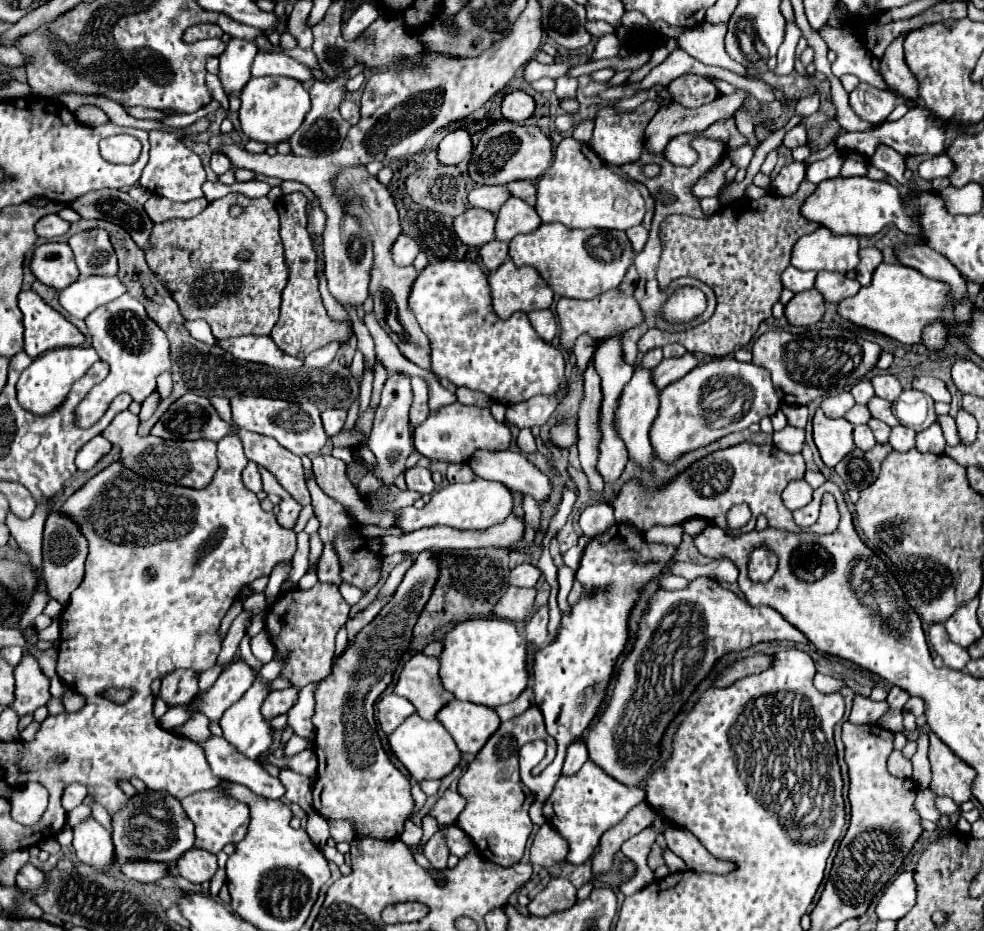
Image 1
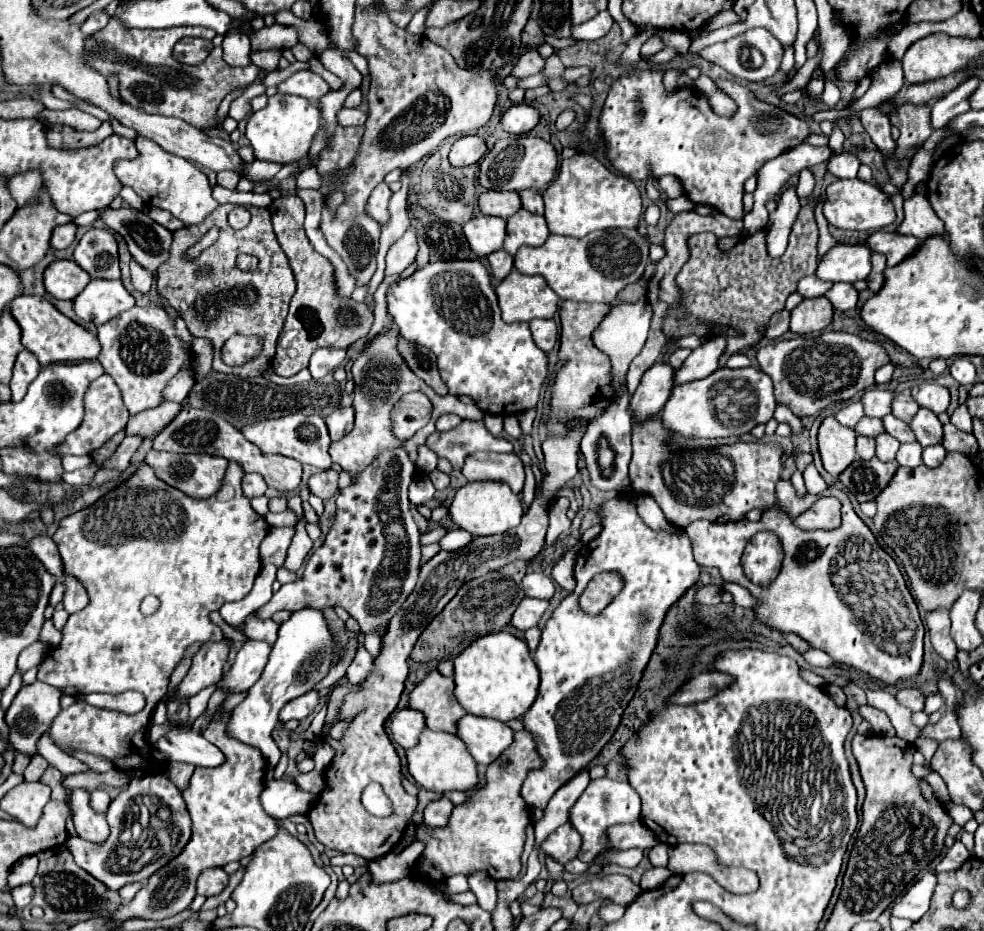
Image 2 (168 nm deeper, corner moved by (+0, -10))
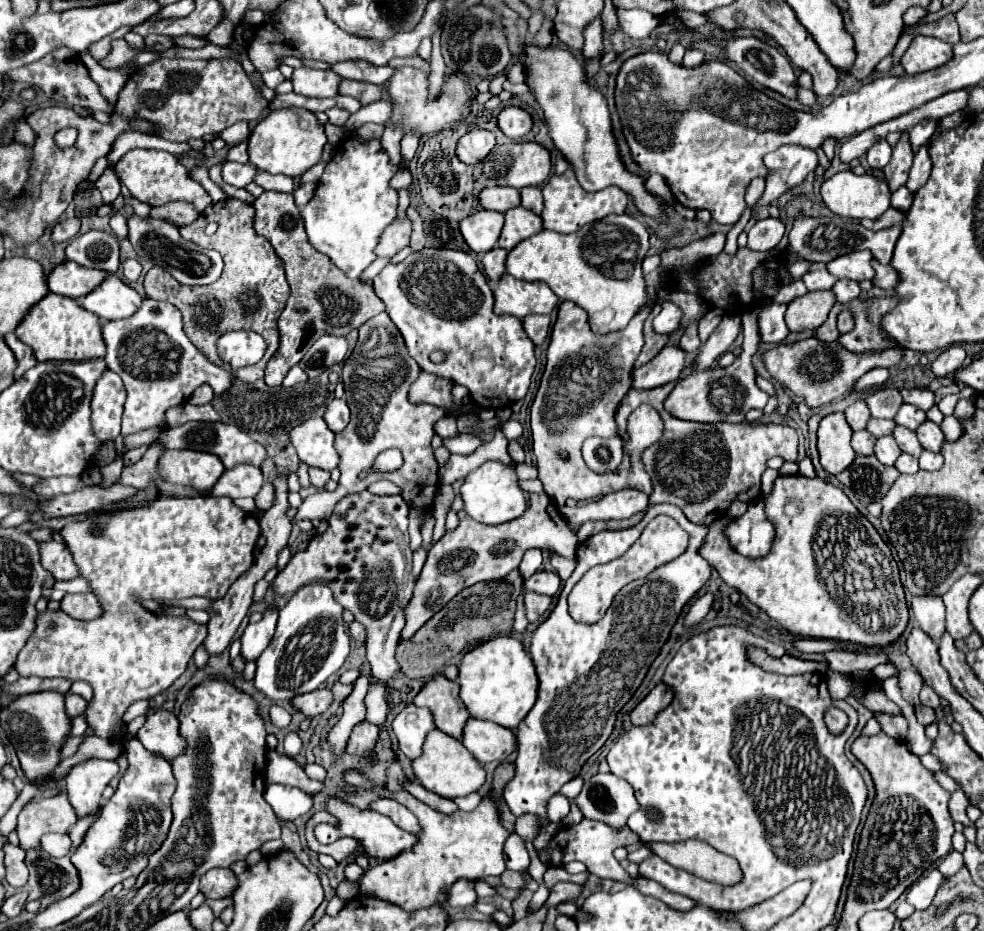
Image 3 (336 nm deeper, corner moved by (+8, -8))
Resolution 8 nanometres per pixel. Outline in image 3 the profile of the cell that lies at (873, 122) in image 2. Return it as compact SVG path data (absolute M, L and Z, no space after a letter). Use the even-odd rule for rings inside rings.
M880 141L866 153L866 159L872 169L884 169L892 159L892 147L886 141Z

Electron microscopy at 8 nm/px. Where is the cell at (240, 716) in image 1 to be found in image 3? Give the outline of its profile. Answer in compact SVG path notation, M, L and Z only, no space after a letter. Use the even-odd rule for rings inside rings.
M312 581L294 593L286 607L280 609L274 639L256 661L256 689L270 699L292 699L318 689L334 675L350 653L350 635L342 613L344 607L334 599L326 581Z

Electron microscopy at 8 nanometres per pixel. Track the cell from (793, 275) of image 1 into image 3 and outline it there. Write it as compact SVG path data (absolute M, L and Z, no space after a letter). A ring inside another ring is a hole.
M810 265L802 281L806 283L808 291L818 291L818 289L832 289L838 279L832 273L828 273L826 265Z

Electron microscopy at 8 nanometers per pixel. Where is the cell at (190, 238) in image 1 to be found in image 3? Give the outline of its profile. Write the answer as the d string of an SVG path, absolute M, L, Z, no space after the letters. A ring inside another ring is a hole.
M226 199L222 203L214 203L214 205L206 207L206 211L198 217L198 221L194 221L192 225L180 227L180 235L194 241L200 247L216 247L216 251L222 253L224 263L226 263L222 277L212 285L188 287L188 285L180 285L176 279L172 279L172 275L166 275L166 271L162 267L152 267L144 277L146 295L150 299L160 299L160 301L166 299L168 303L172 303L174 307L178 307L182 311L184 331L186 331L188 339L198 349L202 349L202 353L212 363L224 367L227 371L232 371L235 378L242 379L246 383L254 383L254 381L262 379L266 363L278 351L278 345L280 345L278 317L284 311L290 287L288 287L280 257L274 253L272 245L254 231L254 207L248 203L236 201L236 199ZM212 221L218 223L218 231L212 237L208 237L208 235L204 235L204 227ZM240 329L260 333L264 337L264 341L268 343L268 349L266 349L266 355L262 357L262 361L258 361L246 369L233 370L228 363L224 363L218 357L216 341L224 333L240 331Z

